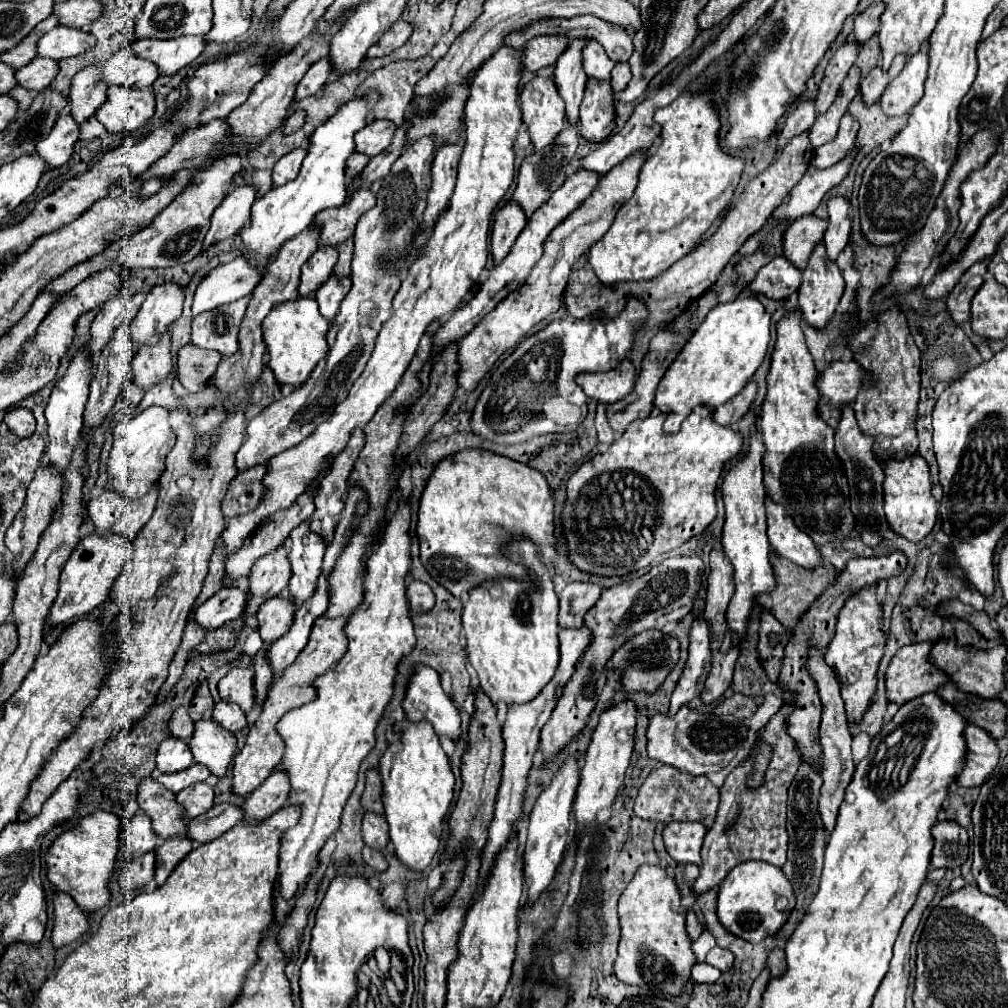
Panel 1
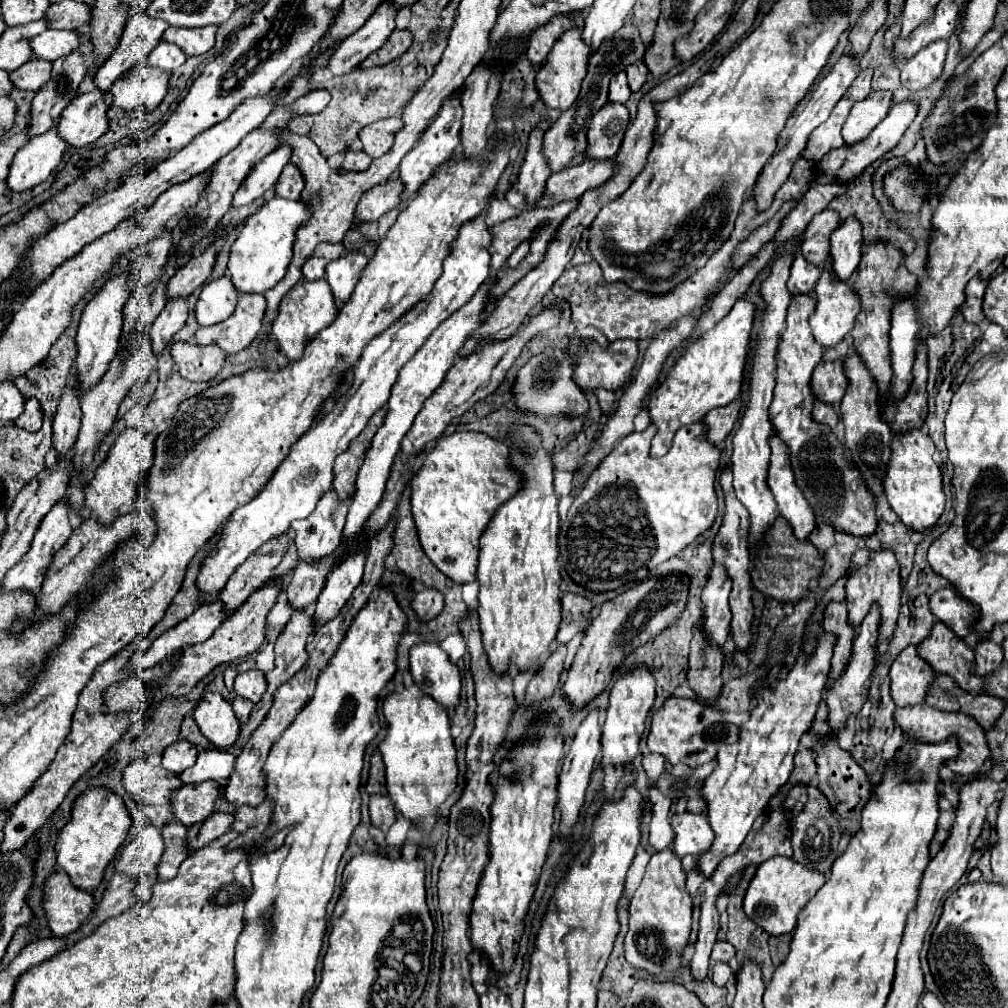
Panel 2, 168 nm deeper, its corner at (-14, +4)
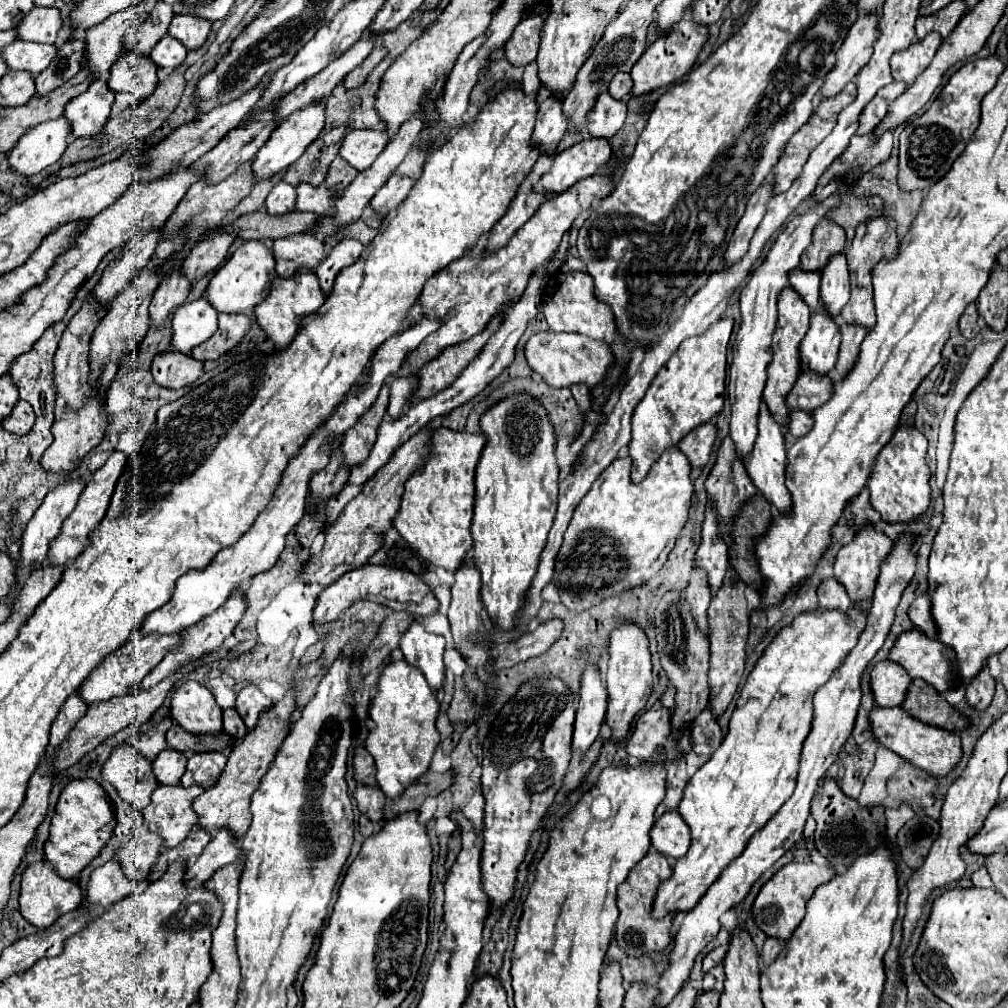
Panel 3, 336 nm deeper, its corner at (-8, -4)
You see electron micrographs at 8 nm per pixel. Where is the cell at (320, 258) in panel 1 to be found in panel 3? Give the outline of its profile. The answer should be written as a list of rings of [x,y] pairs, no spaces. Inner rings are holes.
[[[292,234],[272,242],[272,254],[276,258],[276,274],[282,278],[292,278],[300,266],[316,268],[324,260],[326,250],[320,240],[310,234]]]

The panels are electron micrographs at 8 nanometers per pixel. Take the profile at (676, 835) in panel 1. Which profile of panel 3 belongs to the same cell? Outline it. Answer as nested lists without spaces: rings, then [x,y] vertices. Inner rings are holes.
[[[676,810],[664,812],[650,830],[652,846],[664,854],[680,858],[690,848],[690,828],[682,822],[682,816]]]

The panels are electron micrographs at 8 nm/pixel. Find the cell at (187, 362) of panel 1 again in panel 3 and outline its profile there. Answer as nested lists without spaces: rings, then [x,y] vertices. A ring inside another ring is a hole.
[[[162,352],[154,356],[150,370],[158,386],[174,388],[174,390],[192,384],[204,372],[202,362],[180,352]]]

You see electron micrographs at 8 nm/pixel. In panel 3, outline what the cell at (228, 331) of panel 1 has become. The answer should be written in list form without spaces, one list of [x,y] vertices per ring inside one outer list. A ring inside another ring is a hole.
[[[218,314],[218,330],[206,342],[192,350],[192,358],[196,360],[216,360],[224,356],[230,348],[240,342],[240,338],[248,332],[250,318],[246,314]]]

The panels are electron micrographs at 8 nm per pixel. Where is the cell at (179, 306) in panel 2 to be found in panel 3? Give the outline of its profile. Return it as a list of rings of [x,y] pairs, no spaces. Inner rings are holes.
[[[180,266],[178,270],[174,270],[174,274],[170,274],[170,278],[166,278],[166,282],[160,282],[160,286],[154,292],[152,304],[150,304],[150,316],[154,318],[156,326],[164,322],[170,310],[174,310],[186,300],[190,288],[192,288],[192,282],[184,278]]]

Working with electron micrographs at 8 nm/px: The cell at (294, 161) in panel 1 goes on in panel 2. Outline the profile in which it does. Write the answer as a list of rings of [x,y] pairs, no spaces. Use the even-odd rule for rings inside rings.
[[[288,164],[282,170],[280,180],[276,182],[276,194],[288,200],[296,200],[300,198],[302,190],[304,190],[304,174],[300,174],[300,170],[296,170],[294,164]]]

